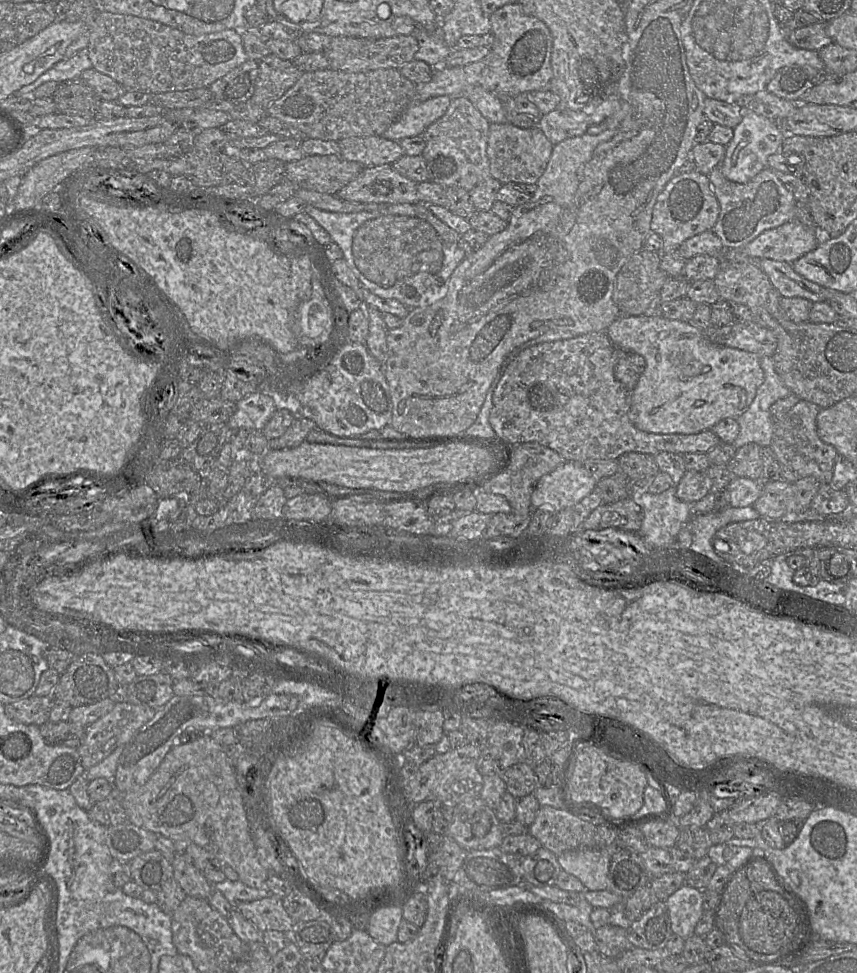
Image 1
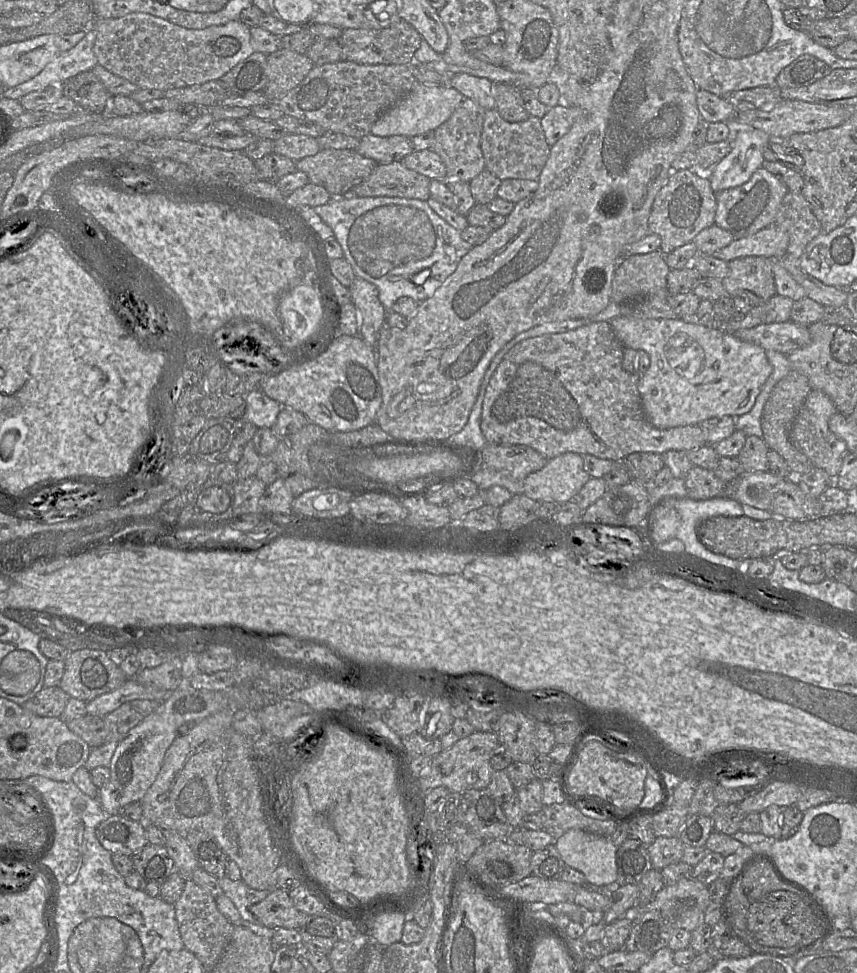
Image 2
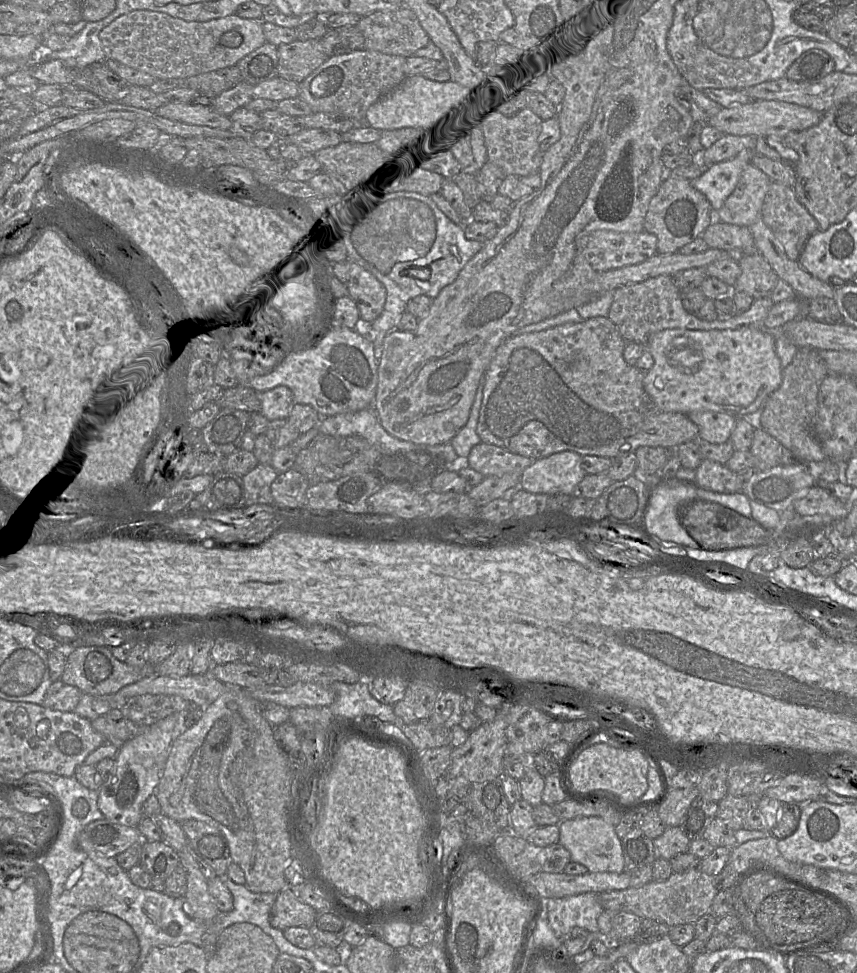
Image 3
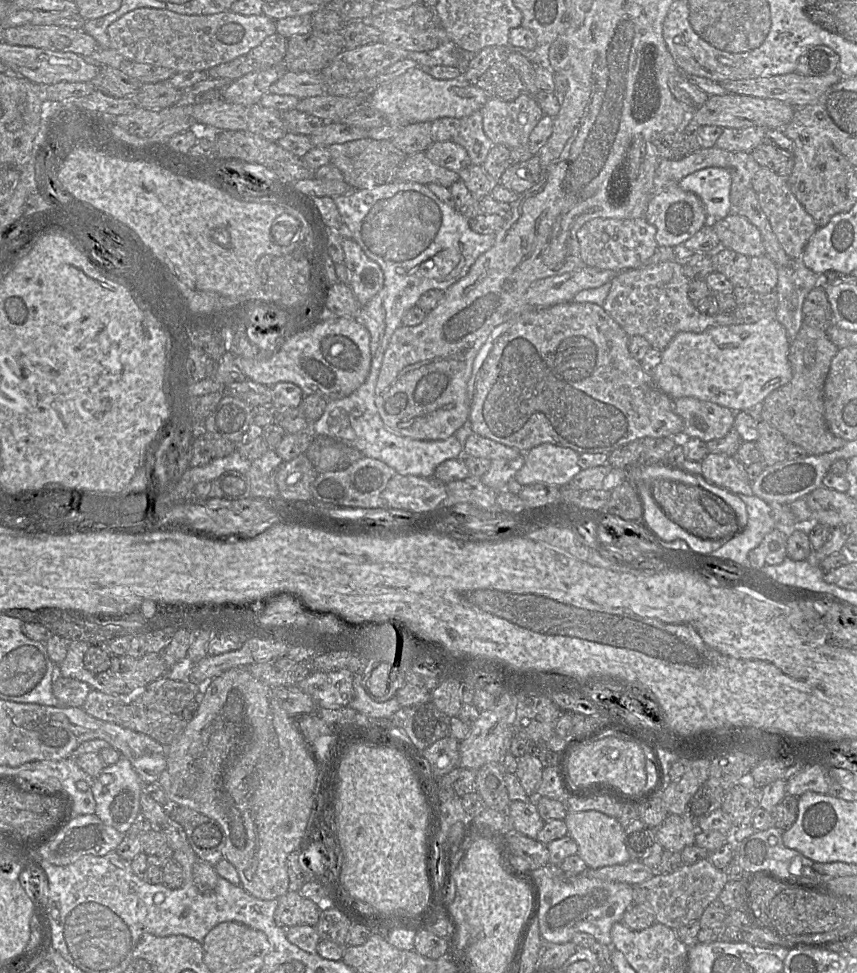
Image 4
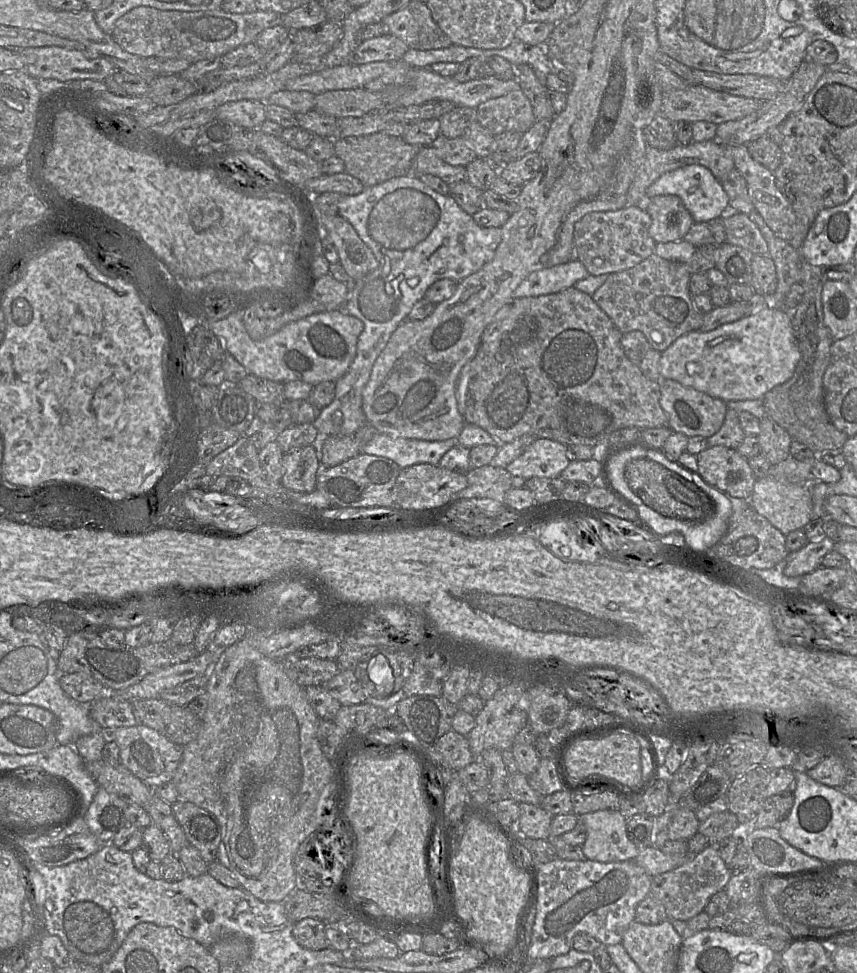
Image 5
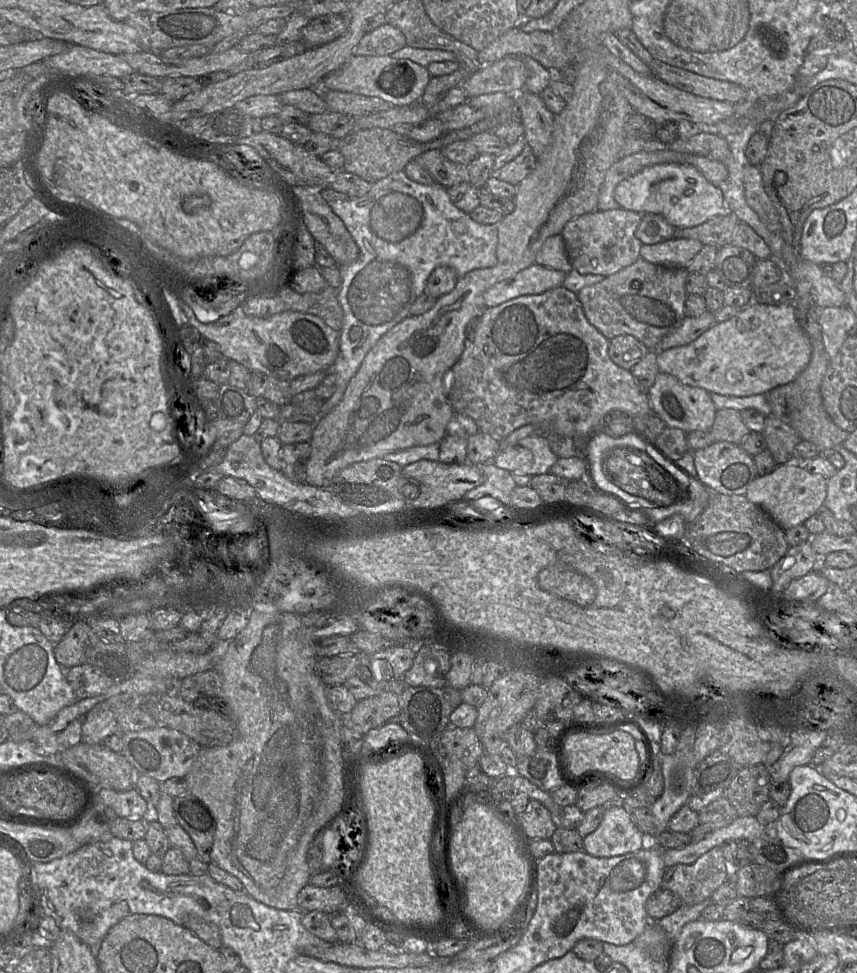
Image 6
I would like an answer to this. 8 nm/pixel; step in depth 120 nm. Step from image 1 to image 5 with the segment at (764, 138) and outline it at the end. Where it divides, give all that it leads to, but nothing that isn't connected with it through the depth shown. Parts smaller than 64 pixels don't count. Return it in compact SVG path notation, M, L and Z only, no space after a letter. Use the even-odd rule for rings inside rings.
M687 165L660 176L646 190L650 199L656 196L678 196L685 208L691 214L694 223L708 222L715 218L724 217L729 211L729 199L721 182L712 172L701 165Z

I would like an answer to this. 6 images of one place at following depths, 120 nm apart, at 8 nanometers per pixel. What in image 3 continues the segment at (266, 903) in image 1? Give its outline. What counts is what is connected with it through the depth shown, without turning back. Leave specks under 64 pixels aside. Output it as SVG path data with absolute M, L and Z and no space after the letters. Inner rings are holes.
M283 889L276 895L270 910L270 924L281 931L289 927L309 927L316 910L302 902L297 893L291 889Z

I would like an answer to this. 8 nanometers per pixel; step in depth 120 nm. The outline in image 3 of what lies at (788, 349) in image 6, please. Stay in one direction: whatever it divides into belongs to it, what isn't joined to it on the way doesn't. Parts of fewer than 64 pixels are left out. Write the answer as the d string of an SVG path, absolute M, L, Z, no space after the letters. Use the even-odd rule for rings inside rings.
M764 328L665 329L654 334L645 348L652 354L654 365L644 375L644 389L656 406L665 412L688 414L694 411L713 411L742 418L754 413L780 387L783 380L783 369L775 351L775 336Z

